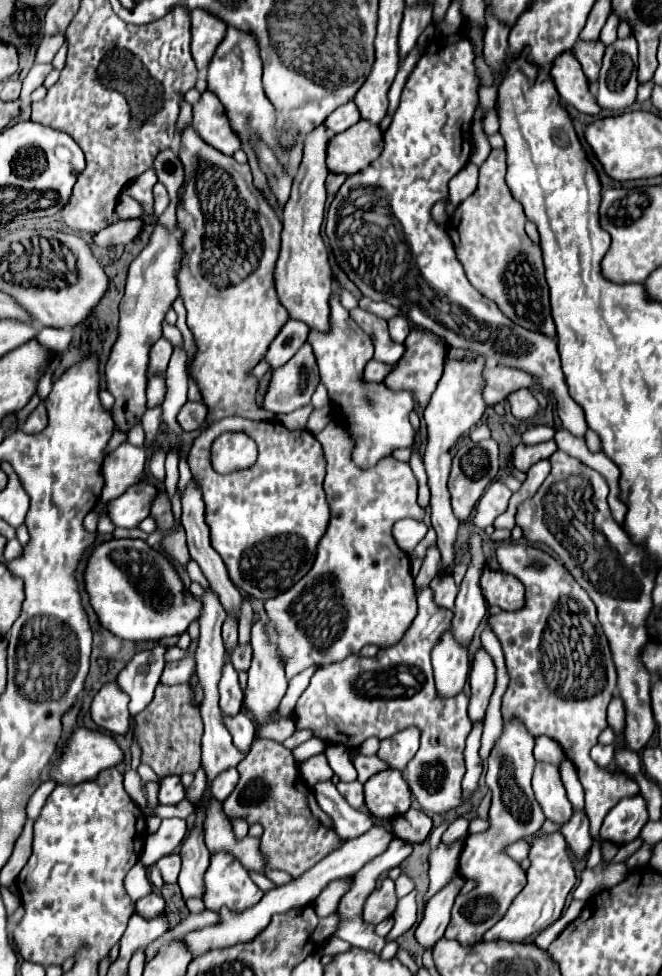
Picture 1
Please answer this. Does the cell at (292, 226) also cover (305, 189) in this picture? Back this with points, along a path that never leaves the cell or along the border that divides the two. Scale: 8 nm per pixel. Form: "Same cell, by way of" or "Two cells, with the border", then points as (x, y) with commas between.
Same cell, by way of (298, 209)

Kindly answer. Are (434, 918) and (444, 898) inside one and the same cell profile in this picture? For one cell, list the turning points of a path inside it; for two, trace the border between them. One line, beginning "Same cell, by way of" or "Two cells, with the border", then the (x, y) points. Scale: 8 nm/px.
Same cell, by way of (437, 907)

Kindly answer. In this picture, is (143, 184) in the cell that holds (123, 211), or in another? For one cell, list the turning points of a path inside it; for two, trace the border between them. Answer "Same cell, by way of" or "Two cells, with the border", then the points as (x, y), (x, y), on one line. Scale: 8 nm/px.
Two cells, with the border (122, 193), (127, 193), (129, 196), (136, 198), (144, 206), (145, 215)

